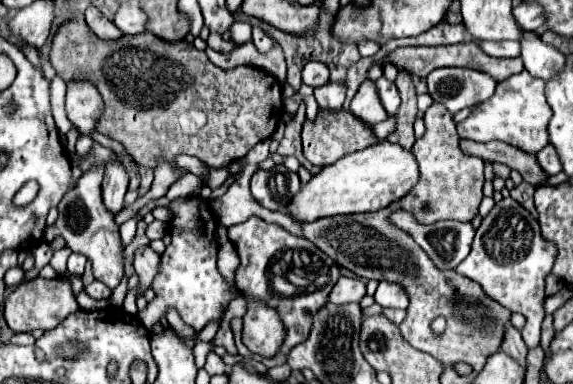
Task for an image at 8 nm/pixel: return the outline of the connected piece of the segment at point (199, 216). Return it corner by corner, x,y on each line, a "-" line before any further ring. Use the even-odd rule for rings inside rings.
189,196
187,202
175,200
167,208
171,212
171,244
161,254
161,270
151,286
157,296
137,316
139,322
143,322
151,332
151,328
159,324
159,320
167,314
167,310
175,308
181,320
195,332
199,332
211,320
219,320
225,316
223,312
227,310
229,302
237,298
237,292
229,290
225,278
217,270
217,244
213,240
217,220
209,210
207,200
199,196

